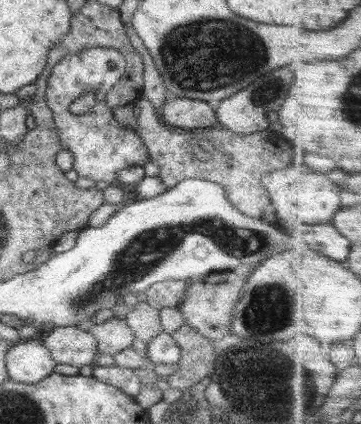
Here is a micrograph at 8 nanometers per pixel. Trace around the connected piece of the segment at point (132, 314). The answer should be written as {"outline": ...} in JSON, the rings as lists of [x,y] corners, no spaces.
{"outline":[[[142,298],[135,307],[127,310],[124,322],[132,331],[134,339],[146,345],[164,330],[160,324],[160,310],[155,310]]]}

